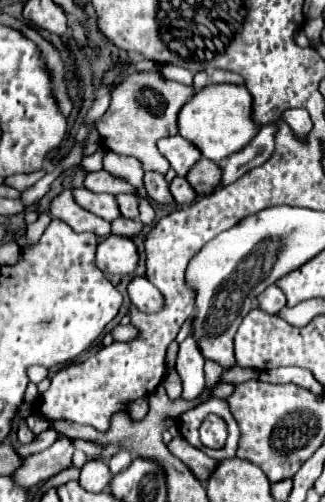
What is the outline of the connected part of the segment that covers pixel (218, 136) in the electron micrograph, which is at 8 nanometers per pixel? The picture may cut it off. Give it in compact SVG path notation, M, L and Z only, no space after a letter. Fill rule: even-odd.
M209 84L195 92L195 96L181 108L177 126L179 134L201 148L201 154L213 162L241 150L259 132L251 120L251 96L245 86L237 84Z

